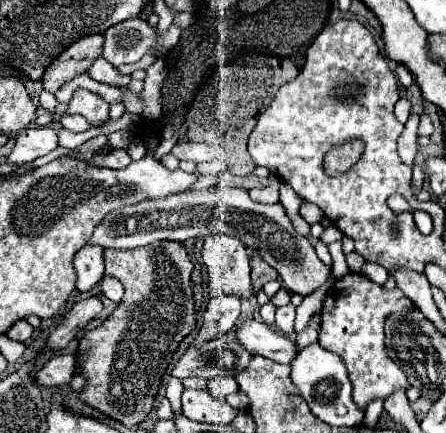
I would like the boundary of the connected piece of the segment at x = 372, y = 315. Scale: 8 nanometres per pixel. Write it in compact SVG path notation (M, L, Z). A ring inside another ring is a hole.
M348 273L342 279L336 279L330 287L322 307L318 343L344 361L352 381L352 399L360 409L366 409L374 399L388 399L396 391L408 391L412 387L406 373L386 353L384 323L388 315L408 315L414 309L416 305L398 287L386 289L362 273Z

